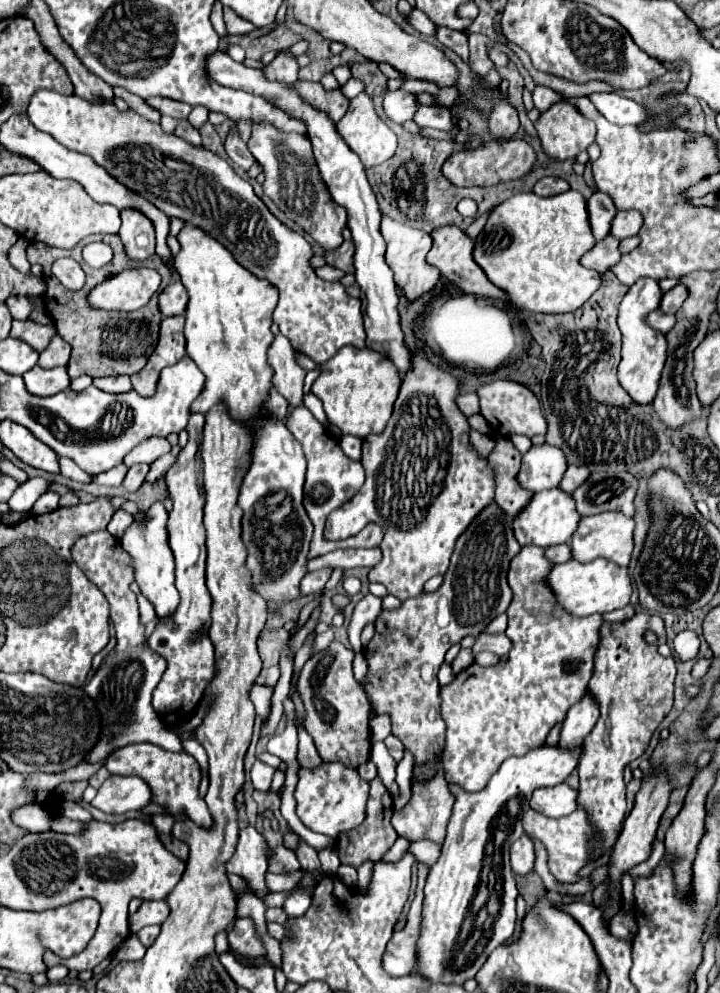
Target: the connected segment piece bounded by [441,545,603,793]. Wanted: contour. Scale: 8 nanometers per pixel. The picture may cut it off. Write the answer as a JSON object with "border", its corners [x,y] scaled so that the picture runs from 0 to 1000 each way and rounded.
{"border":[[[724,551],[704,577],[704,585],[713,593],[713,605],[704,613],[707,629],[701,635],[713,652],[704,666],[667,674],[657,667],[651,674],[632,682],[626,690],[613,692],[613,720],[621,728],[621,748],[615,754],[618,784],[640,791],[646,797],[668,797],[704,762],[724,762],[732,756],[751,752],[765,732],[782,728],[790,712],[807,706],[815,698],[815,688],[824,680],[824,660],[835,644],[832,633],[838,629],[838,621],[796,621],[788,617],[760,589],[760,579],[765,573],[768,567],[757,561],[754,551]]]}

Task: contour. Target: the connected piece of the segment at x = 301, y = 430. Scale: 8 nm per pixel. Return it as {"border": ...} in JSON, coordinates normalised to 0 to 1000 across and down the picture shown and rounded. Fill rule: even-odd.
{"border":[[[410,410],[399,424],[399,432],[407,436],[407,440],[421,448],[421,456],[426,460],[426,478],[424,478],[424,501],[421,501],[421,511],[438,531],[435,543],[432,543],[432,553],[429,553],[429,563],[460,557],[465,553],[479,553],[479,551],[524,551],[532,545],[532,533],[529,531],[504,531],[496,541],[479,543],[479,545],[451,545],[449,543],[449,517],[460,517],[471,507],[485,505],[507,486],[507,474],[499,464],[485,462],[465,440],[460,440],[451,430],[421,410]]]}

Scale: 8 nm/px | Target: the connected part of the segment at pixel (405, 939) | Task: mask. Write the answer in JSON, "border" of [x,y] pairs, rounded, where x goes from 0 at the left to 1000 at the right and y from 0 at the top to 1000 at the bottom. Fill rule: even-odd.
{"border":[[[581,869],[581,890],[576,898],[563,936],[546,940],[543,948],[538,950],[538,958],[532,962],[532,974],[546,984],[568,982],[579,972],[579,948],[585,942],[585,915],[589,905],[588,894],[596,873],[589,869]]]}

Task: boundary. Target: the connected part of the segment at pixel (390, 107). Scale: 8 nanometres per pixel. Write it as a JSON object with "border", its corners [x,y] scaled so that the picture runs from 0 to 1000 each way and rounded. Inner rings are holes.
{"border":[[[554,90],[554,92],[538,92],[538,96],[532,100],[532,108],[543,122],[563,124],[576,118],[576,114],[582,110],[582,102],[579,102],[579,96]]]}

